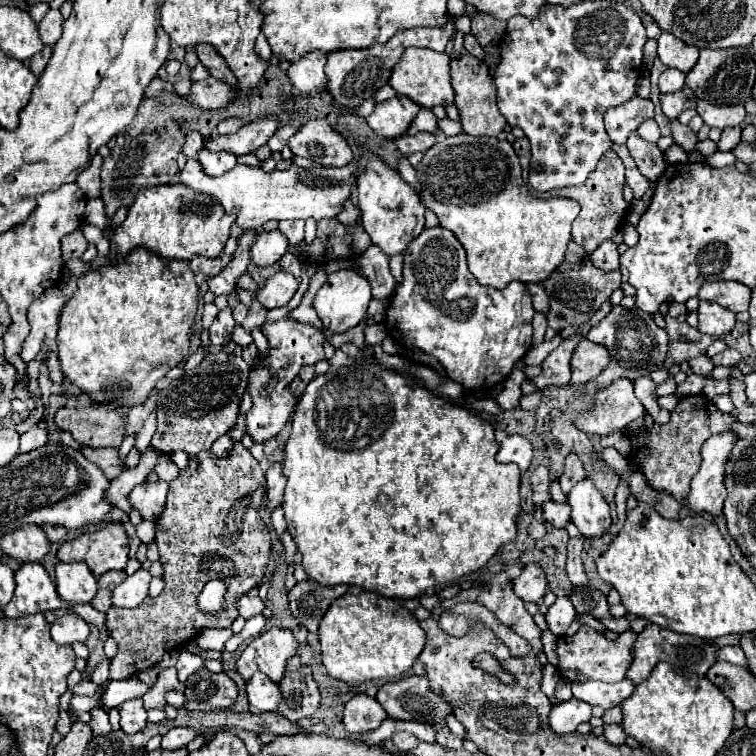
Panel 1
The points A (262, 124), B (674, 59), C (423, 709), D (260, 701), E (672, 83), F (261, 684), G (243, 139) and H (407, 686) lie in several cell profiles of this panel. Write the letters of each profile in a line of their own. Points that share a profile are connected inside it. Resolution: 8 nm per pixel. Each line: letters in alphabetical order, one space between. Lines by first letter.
A G
B
C H
D F
E

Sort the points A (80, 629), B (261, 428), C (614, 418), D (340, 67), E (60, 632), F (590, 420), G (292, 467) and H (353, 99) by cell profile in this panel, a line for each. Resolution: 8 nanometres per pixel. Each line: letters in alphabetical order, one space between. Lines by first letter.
A E
B
C F
D H
G

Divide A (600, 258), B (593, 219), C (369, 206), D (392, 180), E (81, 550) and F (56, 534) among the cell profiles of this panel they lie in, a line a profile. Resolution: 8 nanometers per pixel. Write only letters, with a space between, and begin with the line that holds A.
A
B
C D
E
F

